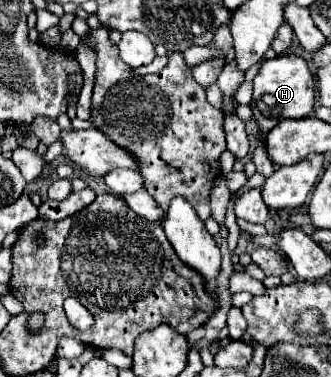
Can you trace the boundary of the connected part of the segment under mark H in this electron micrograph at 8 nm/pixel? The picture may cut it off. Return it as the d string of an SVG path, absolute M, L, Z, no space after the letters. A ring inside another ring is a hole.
M280 55L268 59L254 77L254 95L250 107L264 133L268 133L284 119L306 117L314 109L314 79L306 61L298 55Z

